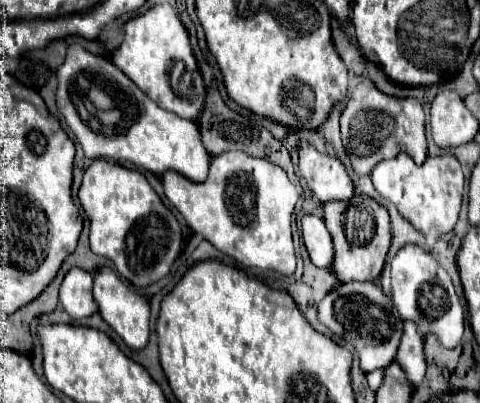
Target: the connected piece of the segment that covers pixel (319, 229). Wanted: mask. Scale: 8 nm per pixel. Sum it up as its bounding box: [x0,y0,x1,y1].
[303,214,333,268]

